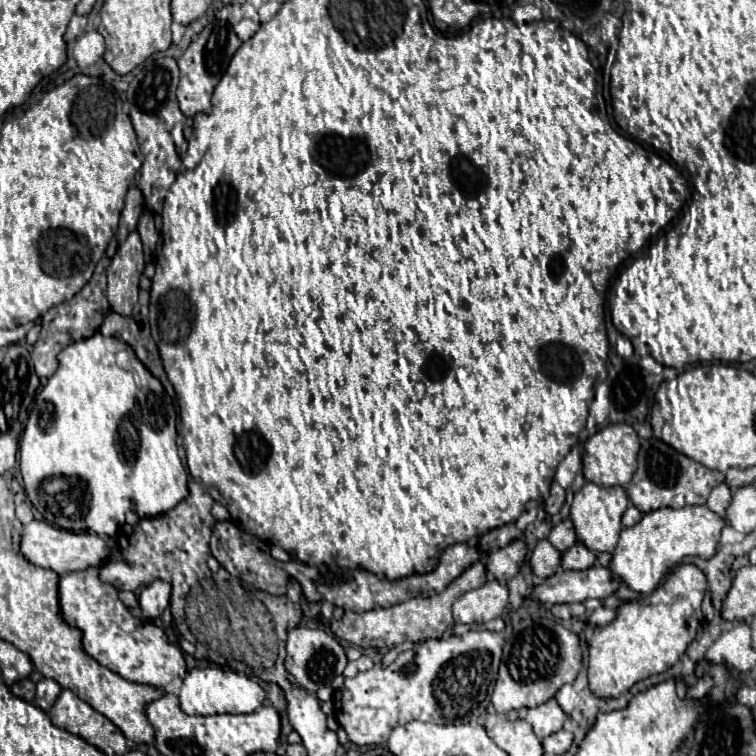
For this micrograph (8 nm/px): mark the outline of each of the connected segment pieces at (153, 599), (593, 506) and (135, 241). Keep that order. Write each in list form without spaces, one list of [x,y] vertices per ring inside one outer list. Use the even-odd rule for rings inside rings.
[[[155,580],[153,584],[145,586],[139,594],[139,608],[145,618],[159,618],[163,610],[169,606],[171,586],[163,580]]]
[[[587,482],[573,498],[571,504],[571,520],[577,532],[577,538],[593,552],[613,552],[619,540],[619,534],[623,530],[621,524],[621,516],[627,510],[629,498],[627,492],[621,486],[613,486],[613,488],[605,488],[605,486],[597,486],[593,482]]]
[[[131,232],[107,268],[107,300],[113,312],[131,316],[137,302],[137,284],[143,274],[143,266],[141,238],[137,232]]]

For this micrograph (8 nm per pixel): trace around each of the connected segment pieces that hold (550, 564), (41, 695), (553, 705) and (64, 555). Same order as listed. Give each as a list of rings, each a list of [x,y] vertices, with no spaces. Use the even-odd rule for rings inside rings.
[[[539,540],[531,554],[531,568],[539,578],[549,578],[557,572],[561,566],[561,552],[549,542],[549,540]]]
[[[43,678],[39,684],[37,684],[37,696],[35,696],[35,704],[41,708],[41,710],[49,710],[55,702],[55,698],[59,696],[61,692],[61,686],[57,682],[53,682],[51,678]]]
[[[551,698],[537,708],[529,708],[527,714],[525,714],[525,720],[533,726],[533,732],[543,740],[549,734],[555,734],[563,728],[567,714],[561,710],[557,700]]]
[[[33,520],[23,526],[23,540],[21,540],[21,554],[31,560],[33,564],[41,568],[49,568],[57,572],[59,576],[75,570],[87,570],[87,568],[99,568],[113,552],[117,550],[115,540],[103,540],[99,534],[89,532],[67,532],[61,528],[53,528],[51,524],[45,524],[41,520]]]

